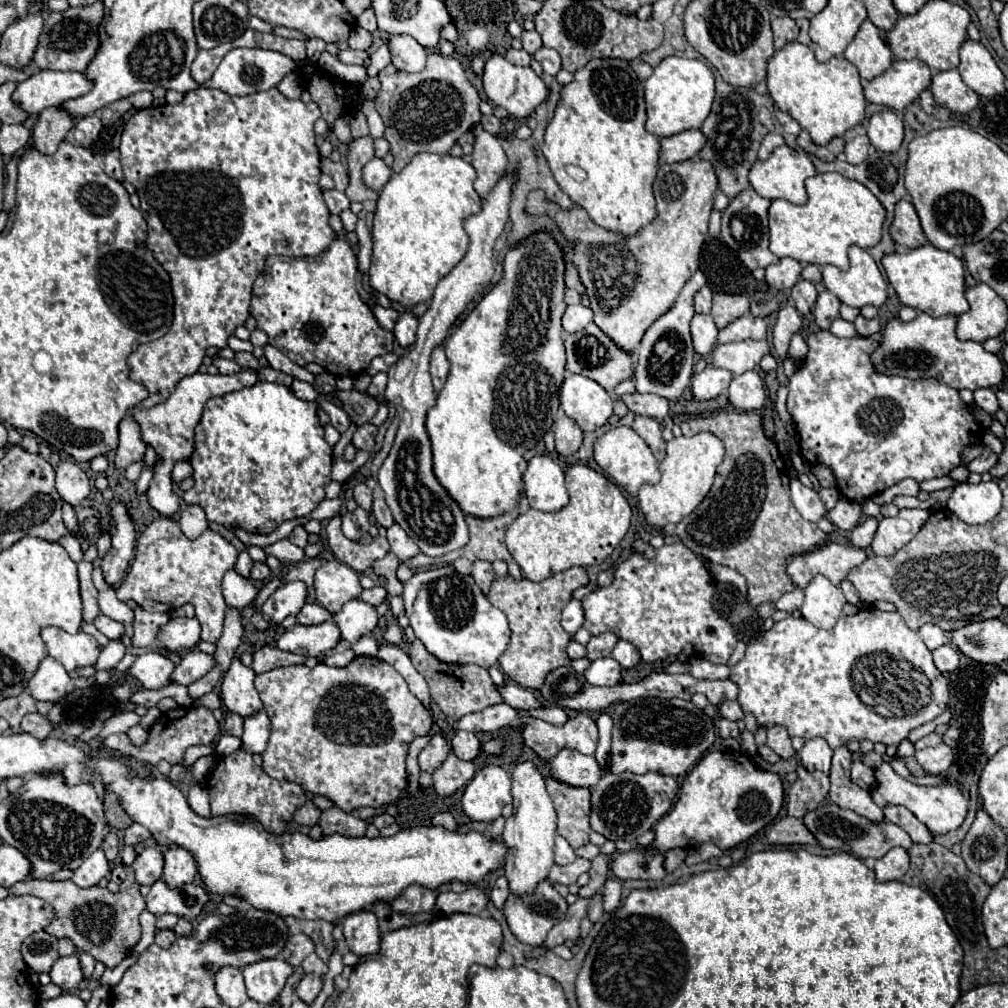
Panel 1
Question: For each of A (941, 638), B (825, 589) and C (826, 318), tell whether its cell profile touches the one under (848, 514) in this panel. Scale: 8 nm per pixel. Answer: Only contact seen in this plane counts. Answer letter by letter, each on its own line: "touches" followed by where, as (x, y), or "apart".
A: apart
B: apart
C: apart

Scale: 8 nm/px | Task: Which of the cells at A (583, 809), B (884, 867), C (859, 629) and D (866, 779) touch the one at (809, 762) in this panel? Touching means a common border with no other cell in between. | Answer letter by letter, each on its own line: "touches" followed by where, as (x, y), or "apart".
A: apart
B: apart
C: touches (823, 738)
D: apart

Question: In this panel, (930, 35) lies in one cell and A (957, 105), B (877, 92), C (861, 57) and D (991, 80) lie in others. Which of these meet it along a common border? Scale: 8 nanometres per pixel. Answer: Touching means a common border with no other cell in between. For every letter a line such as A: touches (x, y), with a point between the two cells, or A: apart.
A: touches (945, 69)
B: touches (919, 60)
C: touches (889, 46)
D: touches (958, 53)

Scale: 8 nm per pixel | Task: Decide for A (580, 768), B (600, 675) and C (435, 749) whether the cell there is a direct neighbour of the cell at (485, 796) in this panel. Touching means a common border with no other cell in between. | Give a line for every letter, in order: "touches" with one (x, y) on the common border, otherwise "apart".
A: apart
B: apart
C: apart

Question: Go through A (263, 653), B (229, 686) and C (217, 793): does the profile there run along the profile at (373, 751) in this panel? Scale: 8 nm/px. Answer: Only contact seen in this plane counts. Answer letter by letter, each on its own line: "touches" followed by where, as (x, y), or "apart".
A: touches (279, 666)
B: touches (257, 692)
C: touches (284, 780)

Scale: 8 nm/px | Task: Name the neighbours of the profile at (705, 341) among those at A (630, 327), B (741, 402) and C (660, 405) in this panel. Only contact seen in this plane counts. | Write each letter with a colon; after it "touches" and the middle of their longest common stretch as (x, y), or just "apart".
A: apart
B: apart
C: apart

